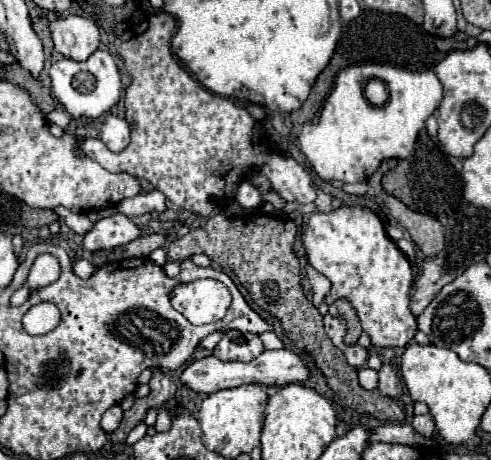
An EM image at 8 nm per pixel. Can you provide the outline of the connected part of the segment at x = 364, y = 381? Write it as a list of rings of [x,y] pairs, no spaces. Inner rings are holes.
[[[359,368],[359,384],[365,390],[375,390],[377,388],[377,372],[371,368]]]

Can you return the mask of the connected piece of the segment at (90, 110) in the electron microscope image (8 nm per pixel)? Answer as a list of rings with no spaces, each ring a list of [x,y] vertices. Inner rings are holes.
[[[97,50],[93,52],[85,62],[75,62],[75,60],[69,60],[69,58],[63,58],[59,62],[53,62],[51,64],[51,90],[53,90],[53,98],[63,104],[63,108],[73,116],[73,118],[99,118],[101,114],[109,112],[117,102],[119,102],[119,96],[121,96],[121,76],[119,76],[119,70],[117,70],[117,64],[113,60],[113,56],[107,52],[107,50]],[[79,74],[91,74],[93,78],[93,84],[91,88],[77,88],[75,86],[75,80]]]

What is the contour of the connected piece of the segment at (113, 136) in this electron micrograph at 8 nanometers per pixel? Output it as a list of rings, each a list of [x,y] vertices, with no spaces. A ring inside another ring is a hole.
[[[109,114],[107,120],[103,122],[101,130],[99,130],[99,138],[107,144],[109,150],[121,152],[129,144],[129,124],[127,124],[127,120],[123,120],[115,114]]]

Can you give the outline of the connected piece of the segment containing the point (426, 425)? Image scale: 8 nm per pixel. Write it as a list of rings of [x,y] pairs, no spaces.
[[[423,414],[423,416],[415,416],[413,418],[413,424],[411,424],[413,428],[415,428],[415,432],[419,432],[423,438],[435,438],[435,422],[433,422],[433,418],[429,416],[429,414]]]

